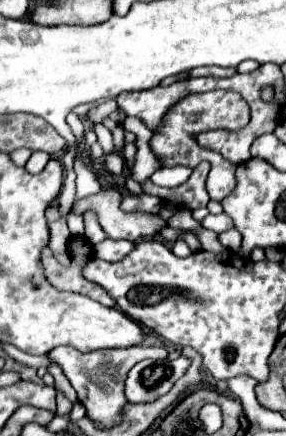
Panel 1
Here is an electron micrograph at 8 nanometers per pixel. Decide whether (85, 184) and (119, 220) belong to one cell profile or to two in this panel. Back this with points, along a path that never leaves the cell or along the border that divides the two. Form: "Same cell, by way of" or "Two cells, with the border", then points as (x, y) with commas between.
Two cells, with the border (75, 202), (81, 199), (85, 199), (85, 197), (91, 197), (91, 195), (95, 195), (95, 193), (99, 193), (99, 191), (102, 191), (103, 189)

